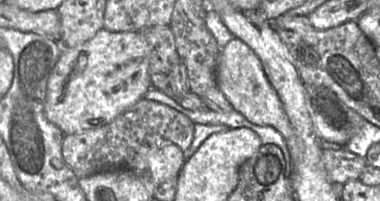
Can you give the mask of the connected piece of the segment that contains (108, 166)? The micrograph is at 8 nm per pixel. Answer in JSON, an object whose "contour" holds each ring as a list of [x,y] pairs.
{"contour":[[[142,98],[112,122],[100,128],[64,135],[62,155],[78,179],[103,171],[121,169],[146,174],[149,169],[149,157],[162,146],[175,144],[185,152],[192,143],[194,128],[195,124],[179,111]]]}

